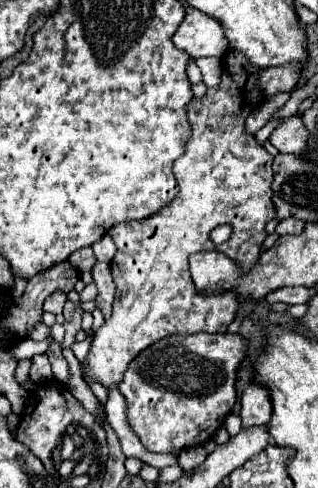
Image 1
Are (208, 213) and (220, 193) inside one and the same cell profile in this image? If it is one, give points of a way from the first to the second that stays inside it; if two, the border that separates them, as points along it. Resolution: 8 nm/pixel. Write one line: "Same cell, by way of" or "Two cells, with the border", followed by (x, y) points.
Same cell, by way of (207, 211)

